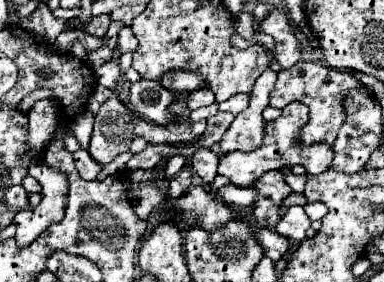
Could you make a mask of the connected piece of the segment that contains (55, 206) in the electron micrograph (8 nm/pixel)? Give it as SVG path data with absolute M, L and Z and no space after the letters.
M36 164L28 170L42 186L42 202L32 208L28 206L24 212L16 214L16 242L18 246L28 246L36 240L48 224L60 222L64 218L64 206L68 198L68 178L60 170L50 170L46 164Z

